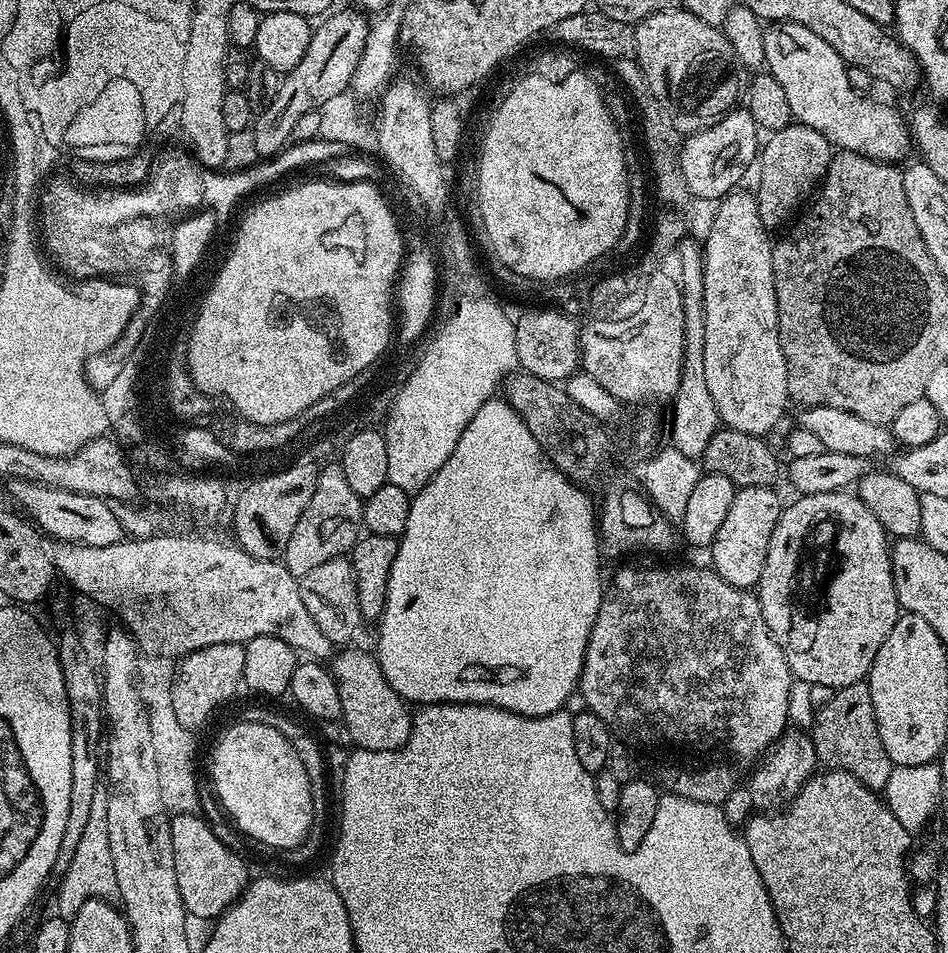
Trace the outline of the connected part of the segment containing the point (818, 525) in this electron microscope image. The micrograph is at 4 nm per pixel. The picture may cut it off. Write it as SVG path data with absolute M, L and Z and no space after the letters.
M848 490L832 493L801 495L792 505L781 511L778 522L774 526L774 534L770 534L770 550L766 550L766 566L762 566L762 578L758 585L758 595L762 606L762 618L766 626L776 637L786 654L786 662L793 677L805 686L828 686L833 690L845 688L851 684L861 683L867 677L870 666L874 662L874 654L878 654L878 646L886 642L886 634L894 630L894 622L902 615L898 602L898 594L894 590L892 562L890 559L890 537L885 532L882 522L874 518L874 514L861 502L860 497Z

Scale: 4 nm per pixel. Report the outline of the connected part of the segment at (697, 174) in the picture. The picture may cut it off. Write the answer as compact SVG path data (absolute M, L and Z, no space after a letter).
M738 106L714 126L685 135L680 145L680 169L691 197L719 201L733 191L760 148L760 129L745 107Z

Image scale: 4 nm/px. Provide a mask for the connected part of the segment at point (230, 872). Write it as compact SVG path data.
M182 813L173 815L172 822L172 845L174 846L174 874L178 878L178 894L184 903L184 911L189 917L200 920L215 921L228 909L235 900L239 900L240 895L250 883L248 868L244 865L244 860L236 852L231 852L218 837L215 836L213 825L207 819L199 815Z

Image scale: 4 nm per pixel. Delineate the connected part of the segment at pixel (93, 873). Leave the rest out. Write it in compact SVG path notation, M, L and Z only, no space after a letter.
M107 791L96 792L90 819L86 822L86 831L78 841L78 847L74 850L74 858L69 862L68 869L59 877L60 889L56 892L55 911L65 918L76 916L87 900L111 901L117 895L114 854L110 854L110 826L106 826L107 809Z

